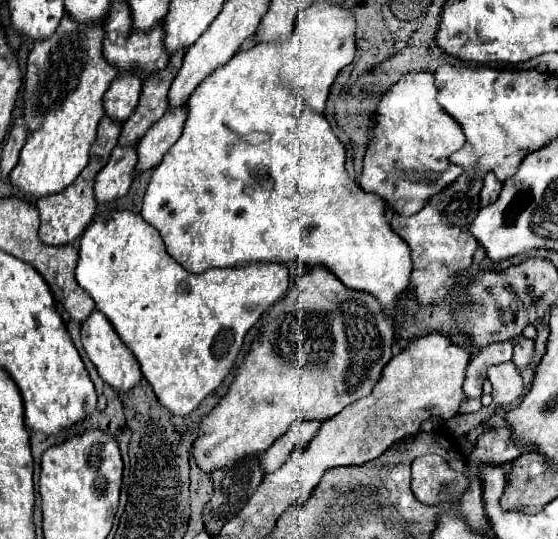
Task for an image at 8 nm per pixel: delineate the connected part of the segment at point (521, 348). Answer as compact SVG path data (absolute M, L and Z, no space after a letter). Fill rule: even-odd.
M524 336L518 338L518 342L514 344L514 356L512 356L512 362L516 364L516 368L526 368L530 362L532 362L532 356L534 356L534 340L528 340Z

